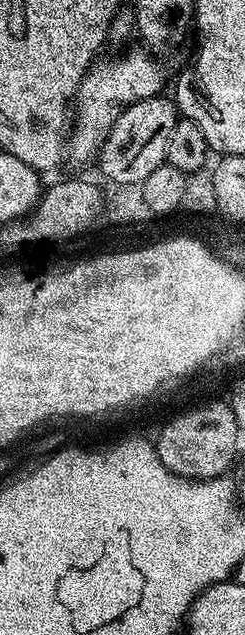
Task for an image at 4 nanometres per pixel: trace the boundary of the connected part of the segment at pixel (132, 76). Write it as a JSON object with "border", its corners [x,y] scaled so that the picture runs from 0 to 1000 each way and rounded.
{"border":[[[518,77],[502,91],[433,91],[388,96],[318,134],[294,162],[294,203],[269,219],[265,247],[302,261],[351,261],[388,254],[457,195],[547,161],[641,154],[665,146],[678,117],[624,83],[592,77]]]}

